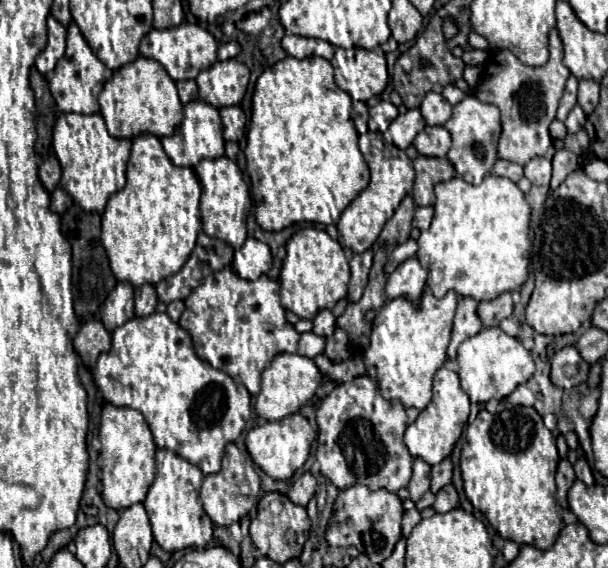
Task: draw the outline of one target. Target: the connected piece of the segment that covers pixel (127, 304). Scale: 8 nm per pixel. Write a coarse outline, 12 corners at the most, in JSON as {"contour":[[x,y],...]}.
{"contour":[[118,282],[100,310],[108,332],[134,316],[134,286]]}

